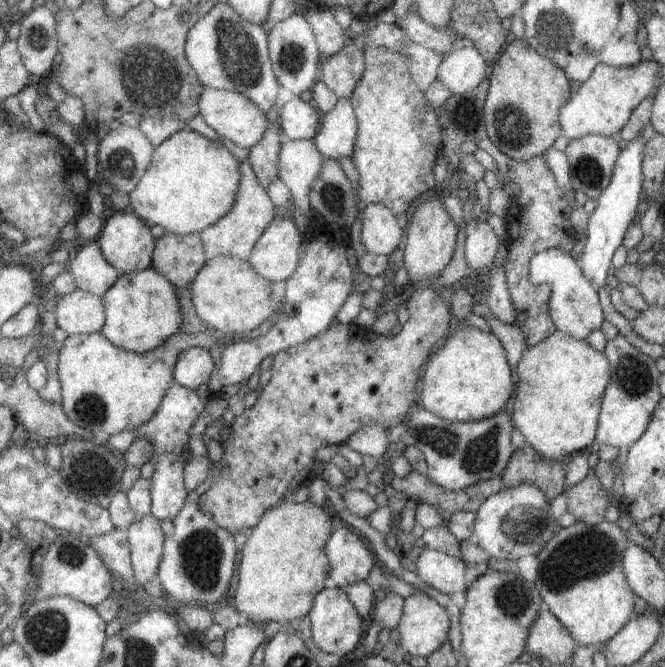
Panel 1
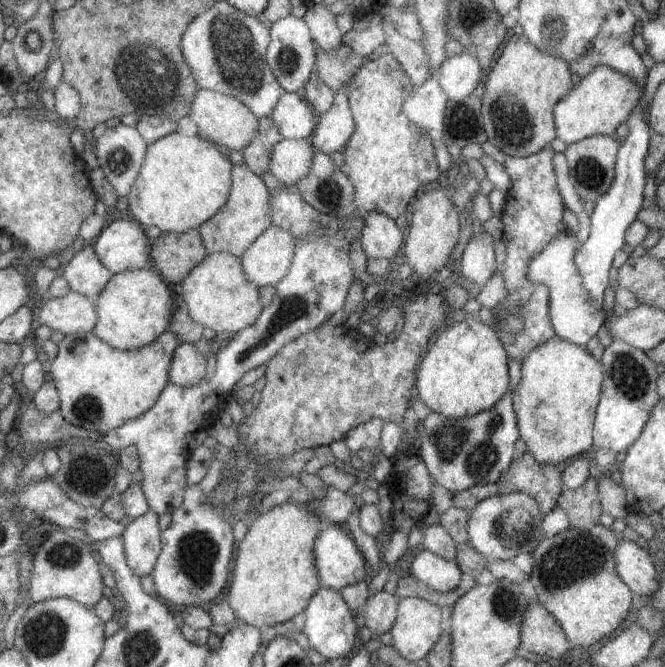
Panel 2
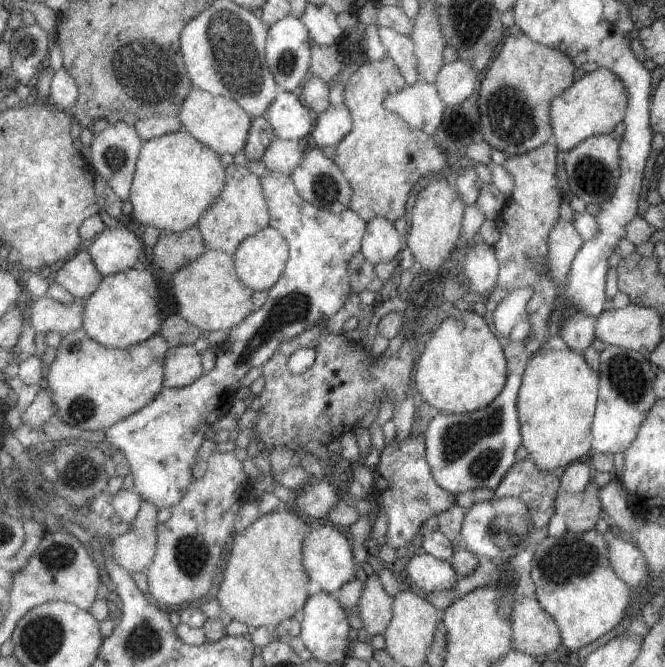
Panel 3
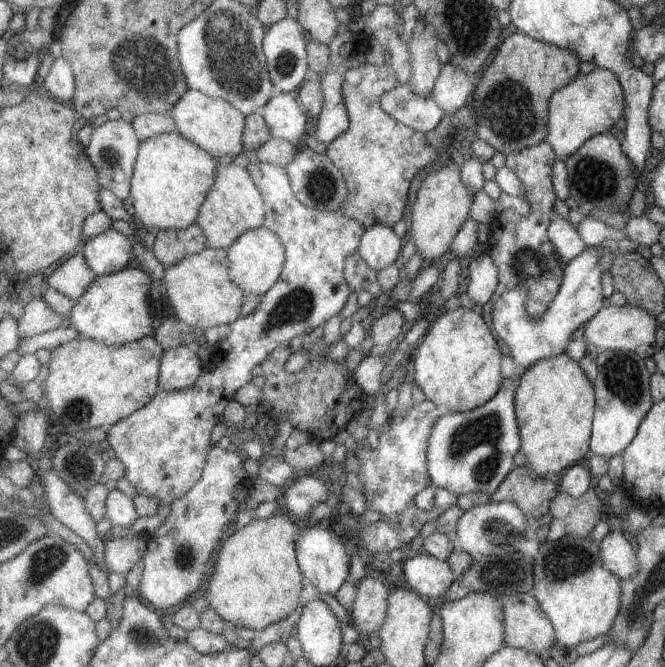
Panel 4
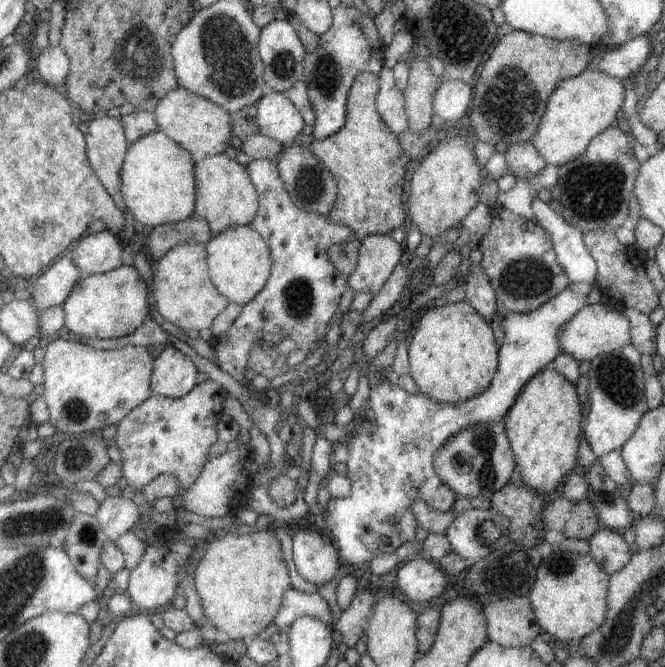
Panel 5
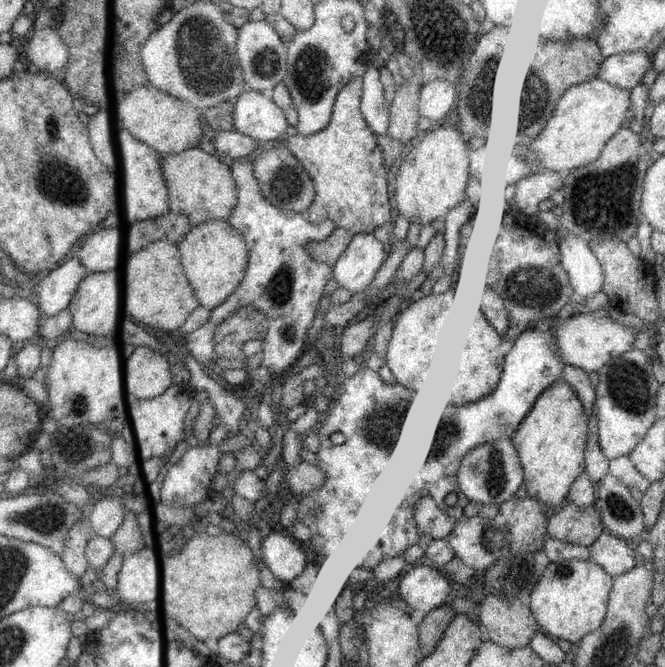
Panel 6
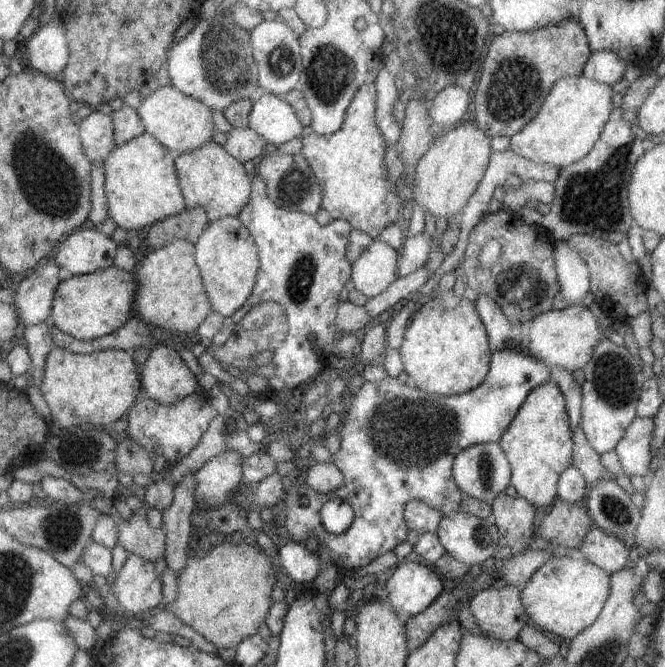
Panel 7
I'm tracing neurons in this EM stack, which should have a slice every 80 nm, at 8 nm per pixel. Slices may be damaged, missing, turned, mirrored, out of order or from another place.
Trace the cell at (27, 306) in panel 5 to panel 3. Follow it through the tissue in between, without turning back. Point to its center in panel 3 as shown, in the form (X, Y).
(48, 315)

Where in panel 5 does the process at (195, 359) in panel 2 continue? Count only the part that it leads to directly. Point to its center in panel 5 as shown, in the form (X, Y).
(175, 375)

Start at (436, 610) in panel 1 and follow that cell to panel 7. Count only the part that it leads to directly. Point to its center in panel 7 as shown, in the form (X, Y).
(382, 649)

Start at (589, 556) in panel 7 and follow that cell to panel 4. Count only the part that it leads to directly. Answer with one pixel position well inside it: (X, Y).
(618, 555)

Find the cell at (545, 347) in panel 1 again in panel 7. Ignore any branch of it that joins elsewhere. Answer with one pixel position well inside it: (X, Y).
(538, 445)

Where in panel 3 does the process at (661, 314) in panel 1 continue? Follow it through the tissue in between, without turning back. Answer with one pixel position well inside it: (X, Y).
(637, 327)

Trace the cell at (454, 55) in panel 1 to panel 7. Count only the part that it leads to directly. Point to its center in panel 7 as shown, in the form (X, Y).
(448, 107)

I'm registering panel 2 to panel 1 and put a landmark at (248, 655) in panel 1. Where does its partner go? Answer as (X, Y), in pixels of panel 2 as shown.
(248, 655)

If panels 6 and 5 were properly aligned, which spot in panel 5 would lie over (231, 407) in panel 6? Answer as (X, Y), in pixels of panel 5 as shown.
(259, 413)

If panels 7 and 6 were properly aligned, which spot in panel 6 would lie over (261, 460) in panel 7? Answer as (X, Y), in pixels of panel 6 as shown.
(232, 455)

